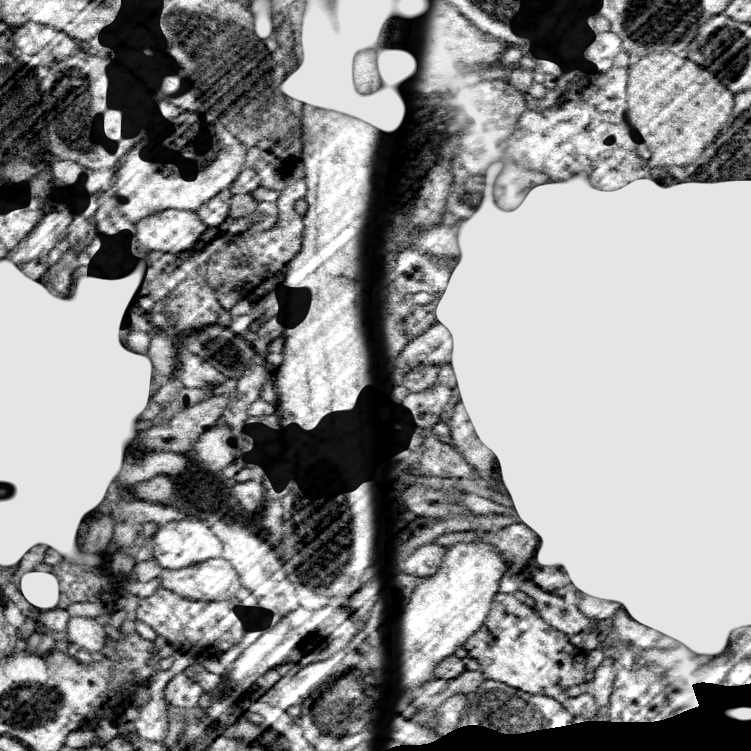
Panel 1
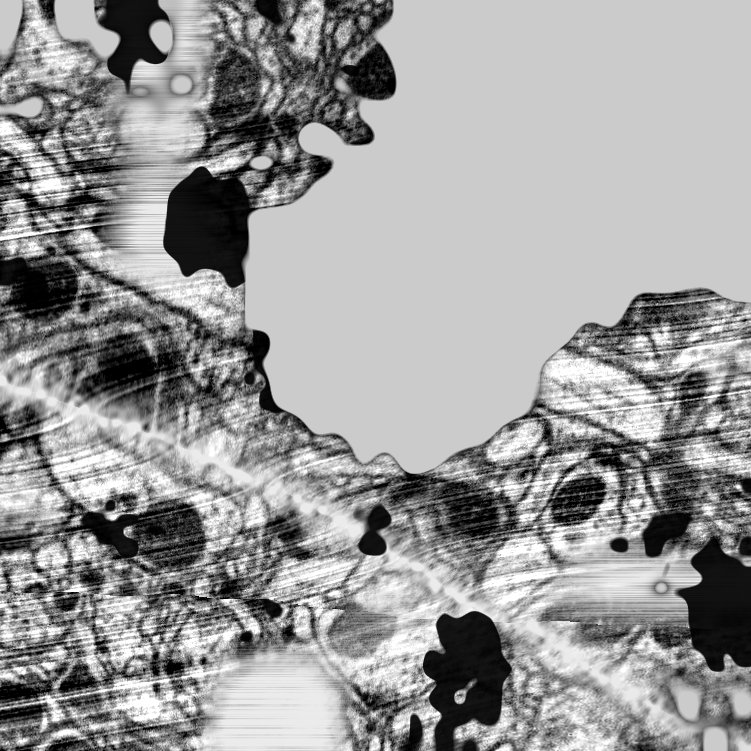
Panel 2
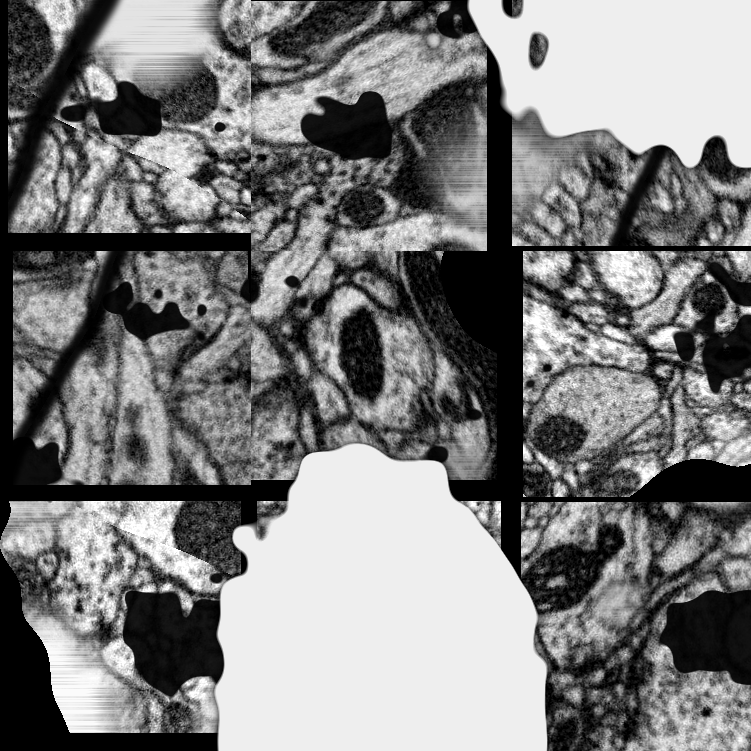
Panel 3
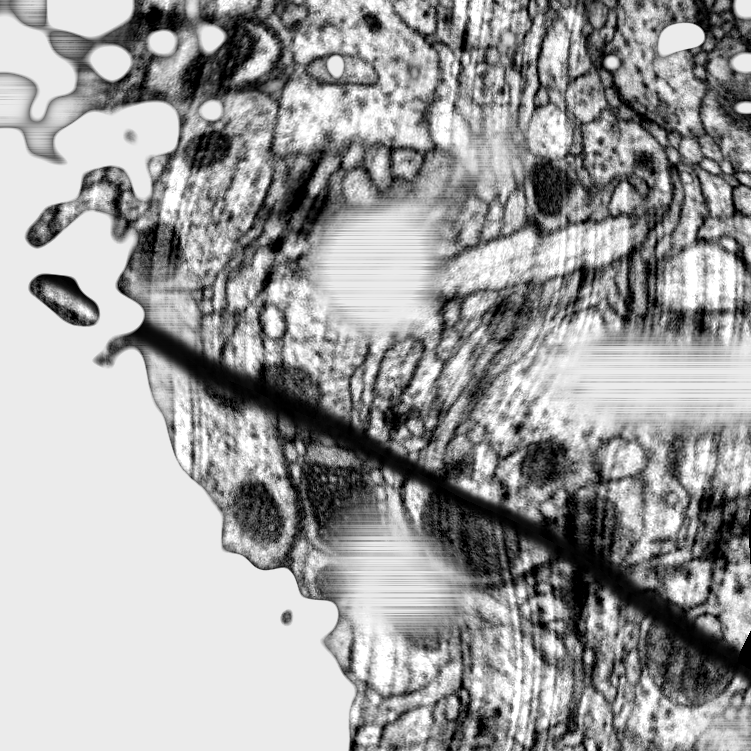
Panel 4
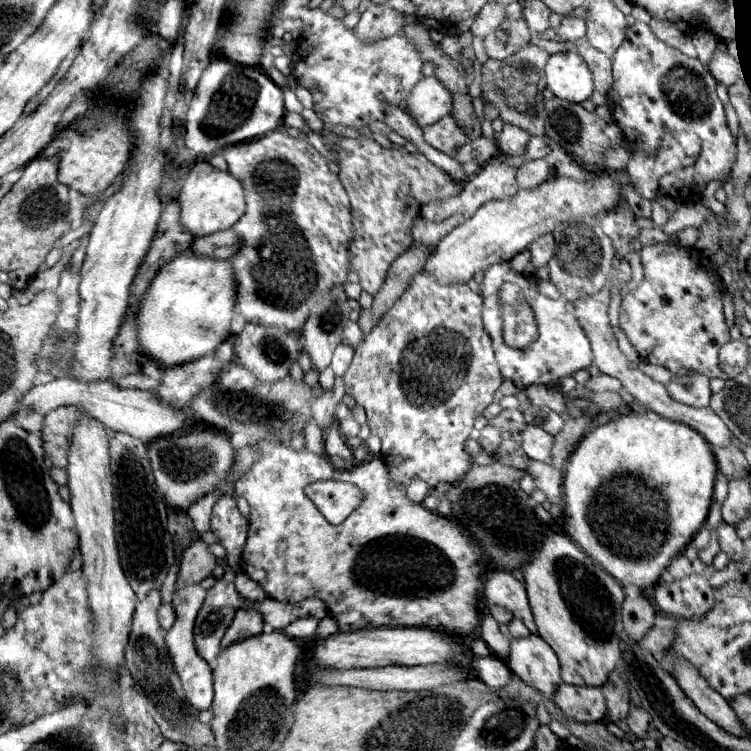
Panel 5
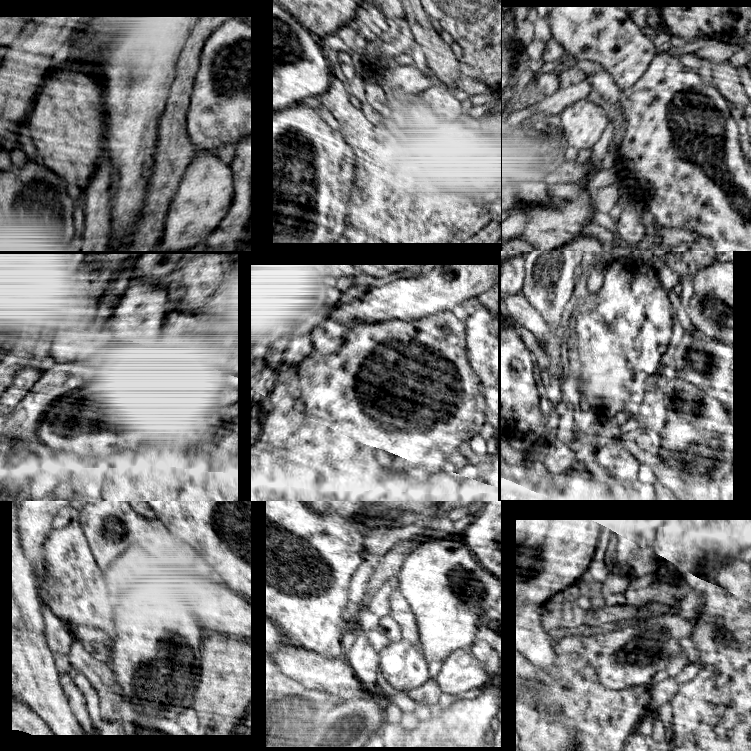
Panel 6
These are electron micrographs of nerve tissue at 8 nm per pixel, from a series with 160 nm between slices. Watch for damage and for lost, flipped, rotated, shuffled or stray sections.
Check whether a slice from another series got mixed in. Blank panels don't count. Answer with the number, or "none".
none

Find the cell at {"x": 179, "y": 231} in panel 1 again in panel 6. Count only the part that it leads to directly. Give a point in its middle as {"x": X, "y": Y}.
{"x": 201, "y": 202}

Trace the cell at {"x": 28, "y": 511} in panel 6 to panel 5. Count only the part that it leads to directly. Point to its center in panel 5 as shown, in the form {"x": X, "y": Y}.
{"x": 197, "y": 563}

